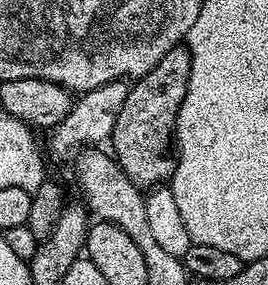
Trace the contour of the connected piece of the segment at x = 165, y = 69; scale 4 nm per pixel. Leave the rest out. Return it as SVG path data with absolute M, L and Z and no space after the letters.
M180 43L165 51L157 65L130 86L128 98L113 126L109 138L110 152L121 171L125 171L127 178L139 188L162 186L175 174L175 120L189 87L190 66L191 56L186 44Z

